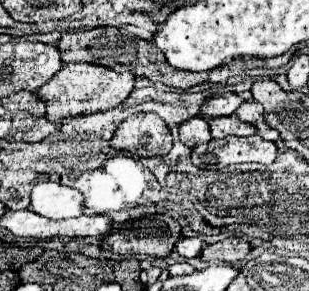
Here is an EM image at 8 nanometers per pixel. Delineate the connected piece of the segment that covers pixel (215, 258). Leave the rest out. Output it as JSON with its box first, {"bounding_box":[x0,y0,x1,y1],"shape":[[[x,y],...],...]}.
{"bounding_box":[201,238,251,262],"shape":[[[227,238],[215,244],[207,244],[201,250],[201,260],[205,262],[239,262],[245,260],[251,252],[251,246],[243,238]]]}

